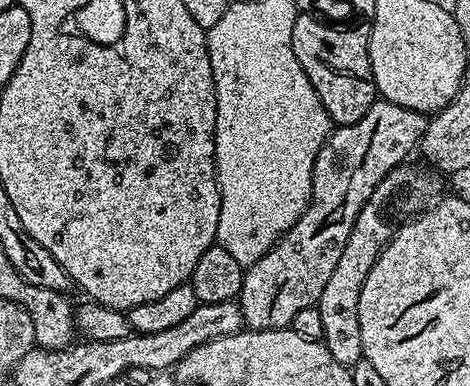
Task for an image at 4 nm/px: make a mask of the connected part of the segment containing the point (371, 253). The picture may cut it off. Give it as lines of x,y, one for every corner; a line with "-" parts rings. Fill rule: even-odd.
423,165
407,166
394,167
373,189
373,193
369,193
365,205
361,205
361,213
357,213
357,221
353,221
349,241
345,241
345,250
341,252
325,289
321,289
317,306
325,328
322,343
327,346
329,353
333,353
333,361
348,369
355,367
357,361
363,358
359,302
361,285
365,285
369,269
373,269
377,257
386,249
388,241
399,232
400,227
424,210
436,194
437,175
434,170

